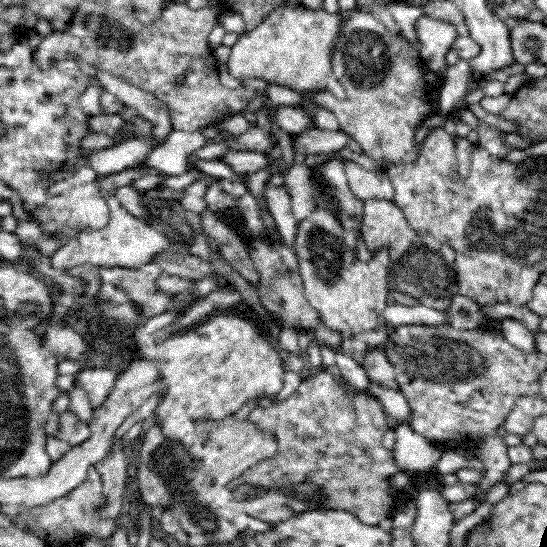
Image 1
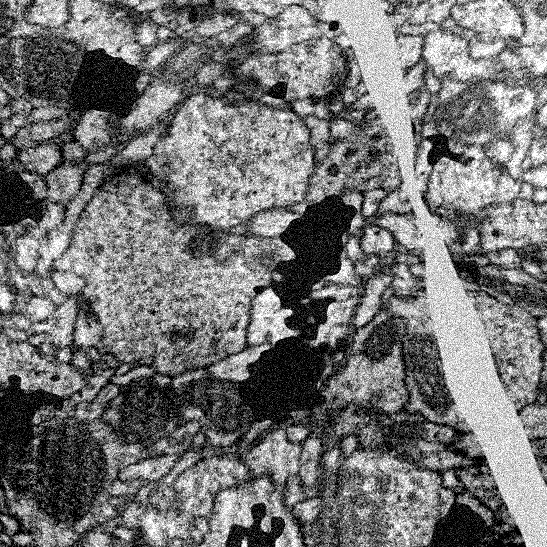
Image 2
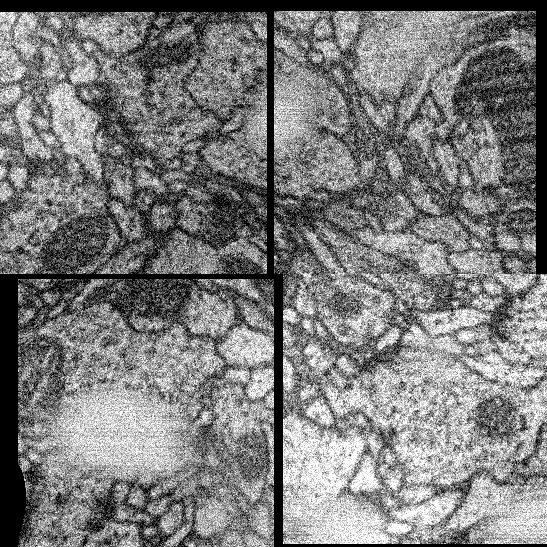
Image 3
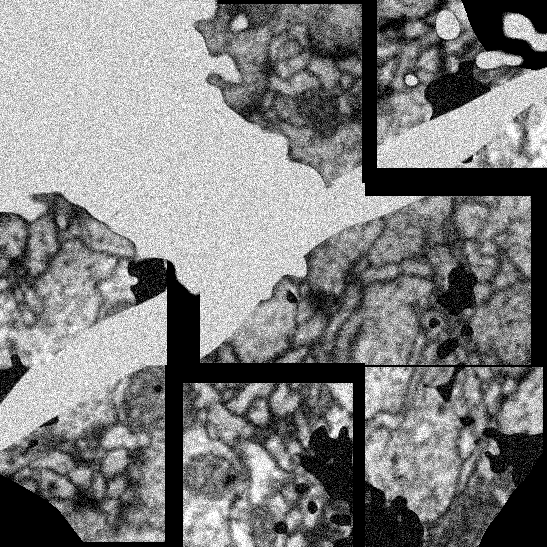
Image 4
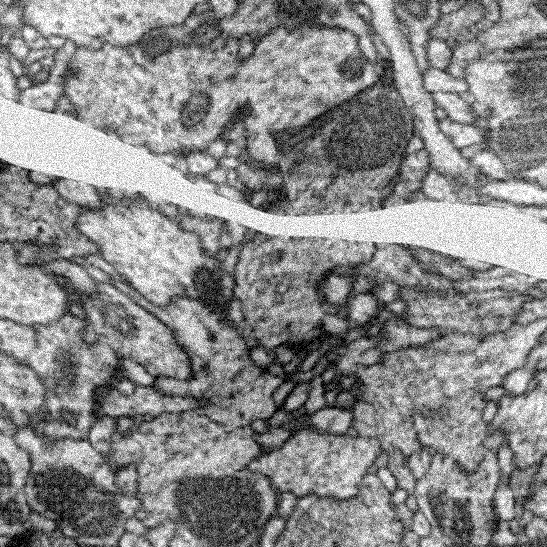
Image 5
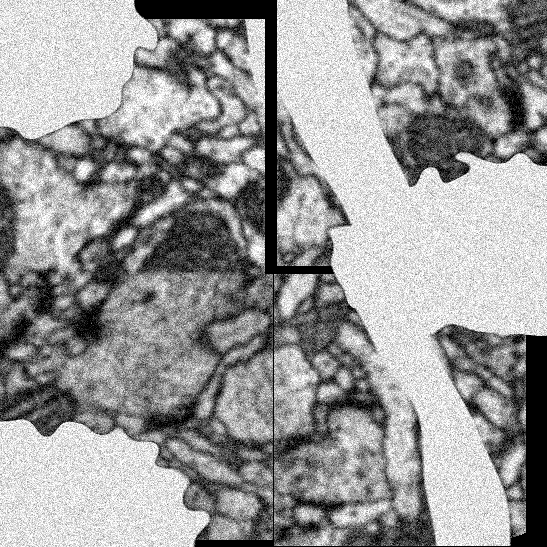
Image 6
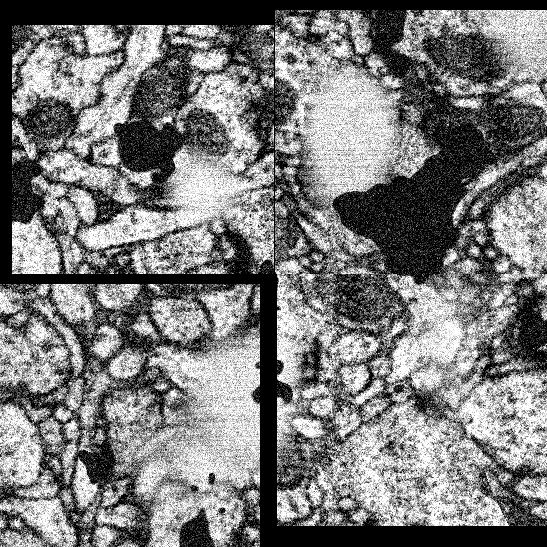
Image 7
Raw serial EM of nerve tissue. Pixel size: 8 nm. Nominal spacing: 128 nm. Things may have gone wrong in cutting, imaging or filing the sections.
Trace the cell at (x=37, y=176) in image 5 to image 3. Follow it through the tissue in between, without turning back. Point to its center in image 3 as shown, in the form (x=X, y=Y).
(x=120, y=182)

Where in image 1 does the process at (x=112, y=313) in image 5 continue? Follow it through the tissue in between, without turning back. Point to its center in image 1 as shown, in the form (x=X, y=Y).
(x=420, y=269)

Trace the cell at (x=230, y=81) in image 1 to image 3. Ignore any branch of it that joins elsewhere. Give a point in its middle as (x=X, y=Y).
(x=375, y=445)

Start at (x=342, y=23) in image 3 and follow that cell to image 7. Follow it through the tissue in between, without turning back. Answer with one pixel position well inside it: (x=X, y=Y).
(x=441, y=342)

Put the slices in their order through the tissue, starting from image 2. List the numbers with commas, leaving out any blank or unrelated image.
2, 7, 6, 4, 3, 1, 5

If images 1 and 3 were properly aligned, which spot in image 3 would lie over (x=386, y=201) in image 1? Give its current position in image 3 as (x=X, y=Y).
(x=215, y=331)

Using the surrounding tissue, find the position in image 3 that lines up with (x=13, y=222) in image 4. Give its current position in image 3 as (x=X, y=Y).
(x=192, y=474)

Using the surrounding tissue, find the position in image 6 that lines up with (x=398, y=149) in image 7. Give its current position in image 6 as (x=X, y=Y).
(x=35, y=238)

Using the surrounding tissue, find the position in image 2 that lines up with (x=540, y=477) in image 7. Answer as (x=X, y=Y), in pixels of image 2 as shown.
(x=250, y=216)

